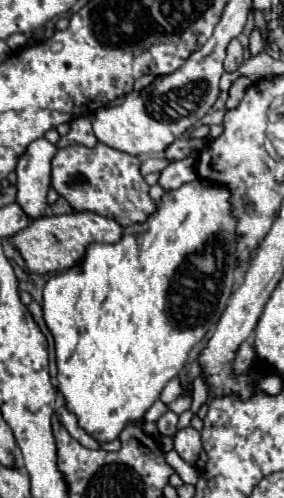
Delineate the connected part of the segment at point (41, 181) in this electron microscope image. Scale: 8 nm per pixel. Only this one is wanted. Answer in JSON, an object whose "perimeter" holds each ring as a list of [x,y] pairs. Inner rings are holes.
{"perimeter":[[[38,138],[28,144],[26,152],[18,160],[16,202],[32,218],[42,216],[46,210],[46,194],[50,188],[50,162],[56,150],[56,144],[48,142],[46,138]]]}

